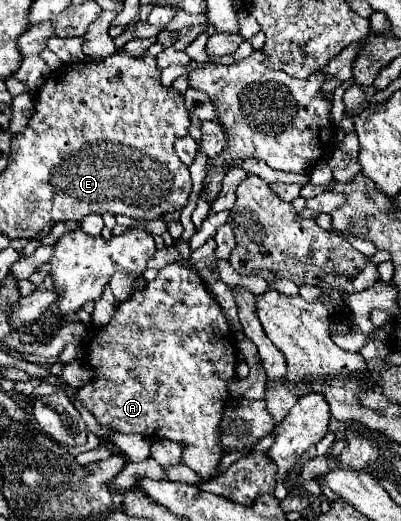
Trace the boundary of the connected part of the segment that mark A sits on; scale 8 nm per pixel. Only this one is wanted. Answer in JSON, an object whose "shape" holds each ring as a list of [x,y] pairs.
{"shape":[[[170,264],[170,266],[162,268],[158,272],[156,280],[152,280],[144,290],[136,290],[130,300],[120,302],[110,324],[96,332],[94,344],[86,344],[86,358],[88,358],[88,364],[92,366],[96,378],[94,378],[94,382],[90,382],[78,390],[78,400],[82,400],[88,406],[88,410],[94,414],[94,418],[100,424],[112,428],[112,432],[122,432],[122,434],[138,432],[138,434],[144,434],[148,438],[166,438],[166,440],[178,442],[184,446],[182,464],[192,468],[202,480],[212,480],[220,474],[218,464],[220,464],[222,456],[226,454],[226,448],[222,448],[222,442],[220,442],[220,422],[222,422],[222,412],[224,412],[226,404],[230,404],[230,400],[232,400],[228,384],[236,376],[236,370],[234,370],[236,368],[236,344],[234,344],[234,334],[230,330],[230,324],[222,316],[222,308],[218,308],[218,304],[206,292],[202,278],[194,270],[188,270],[186,266],[180,266],[180,264]]]}

